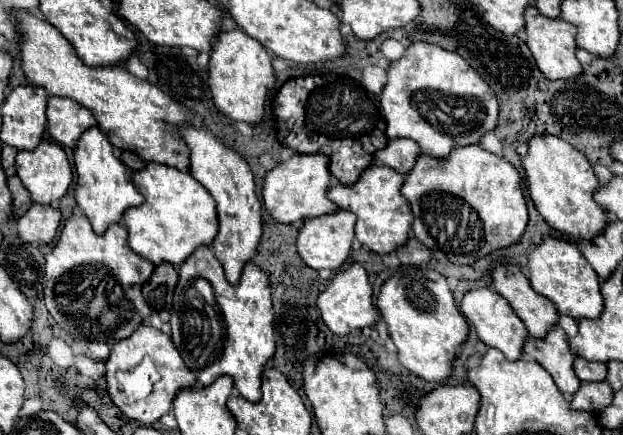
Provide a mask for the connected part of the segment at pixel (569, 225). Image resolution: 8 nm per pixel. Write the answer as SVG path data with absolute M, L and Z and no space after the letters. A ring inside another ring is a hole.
M559 136L549 138L529 138L527 142L527 154L521 156L521 164L525 168L525 186L529 190L531 200L535 202L539 214L561 234L569 238L587 238L591 240L595 234L599 234L607 224L607 212L593 200L593 192L597 190L597 176L593 174L587 158L573 148L569 142L565 142Z

